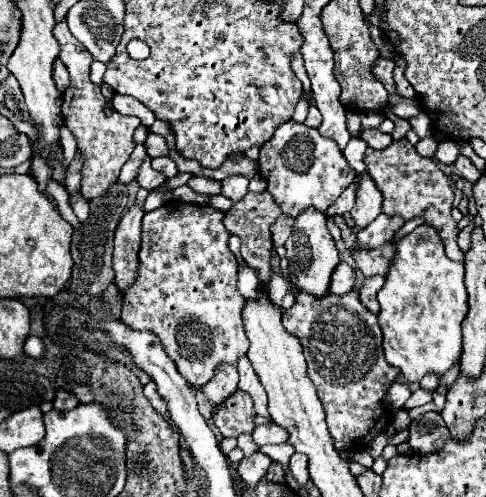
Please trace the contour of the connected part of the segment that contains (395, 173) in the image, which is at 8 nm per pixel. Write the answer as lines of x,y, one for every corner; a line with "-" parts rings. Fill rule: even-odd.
407,139
393,141
387,149
365,155
363,161
367,165
367,173
373,177
375,185
383,193
383,213
389,217
401,215
403,219
425,217
427,225
435,227
437,231
443,229
443,243
447,257
461,263
465,253
457,245
459,229
451,217
453,189
449,185
449,177
437,167
437,163
433,159
421,157

